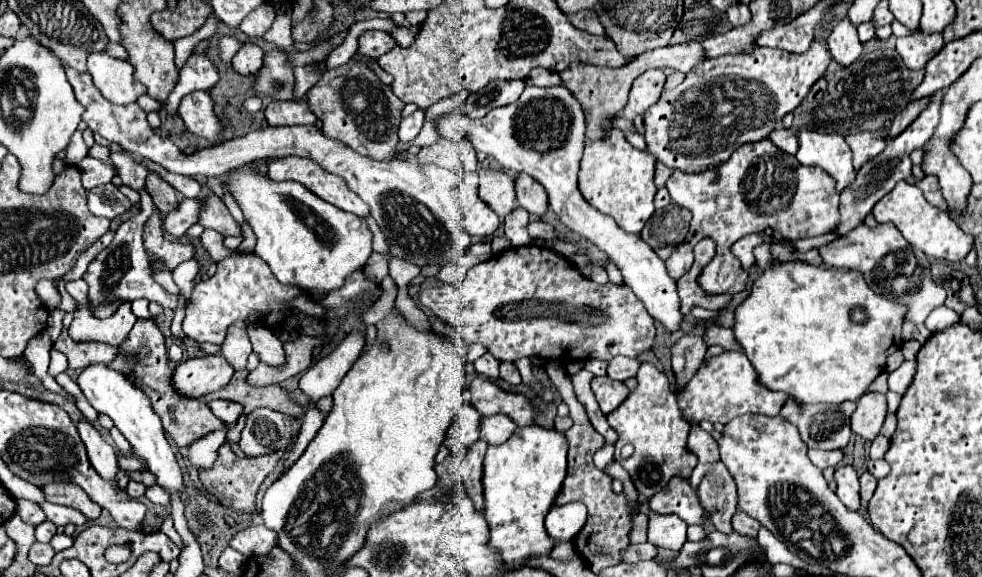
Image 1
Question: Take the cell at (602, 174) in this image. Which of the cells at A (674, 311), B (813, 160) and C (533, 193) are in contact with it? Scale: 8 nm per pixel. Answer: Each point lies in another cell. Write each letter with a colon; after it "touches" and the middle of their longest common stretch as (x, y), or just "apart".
A: touches (590, 202)
B: apart
C: apart

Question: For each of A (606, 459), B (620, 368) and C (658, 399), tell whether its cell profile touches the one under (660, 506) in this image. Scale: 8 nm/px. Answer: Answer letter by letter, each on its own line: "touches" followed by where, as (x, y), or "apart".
A: apart
B: apart
C: touches (667, 482)

